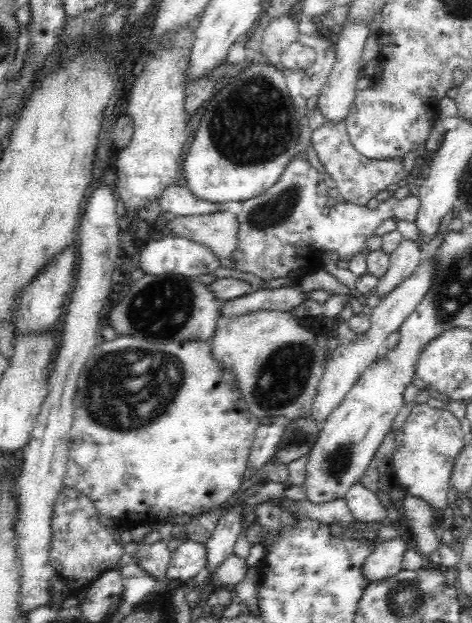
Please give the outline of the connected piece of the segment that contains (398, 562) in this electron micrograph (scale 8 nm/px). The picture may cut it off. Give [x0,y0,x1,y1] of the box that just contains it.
[361,538,407,583]

